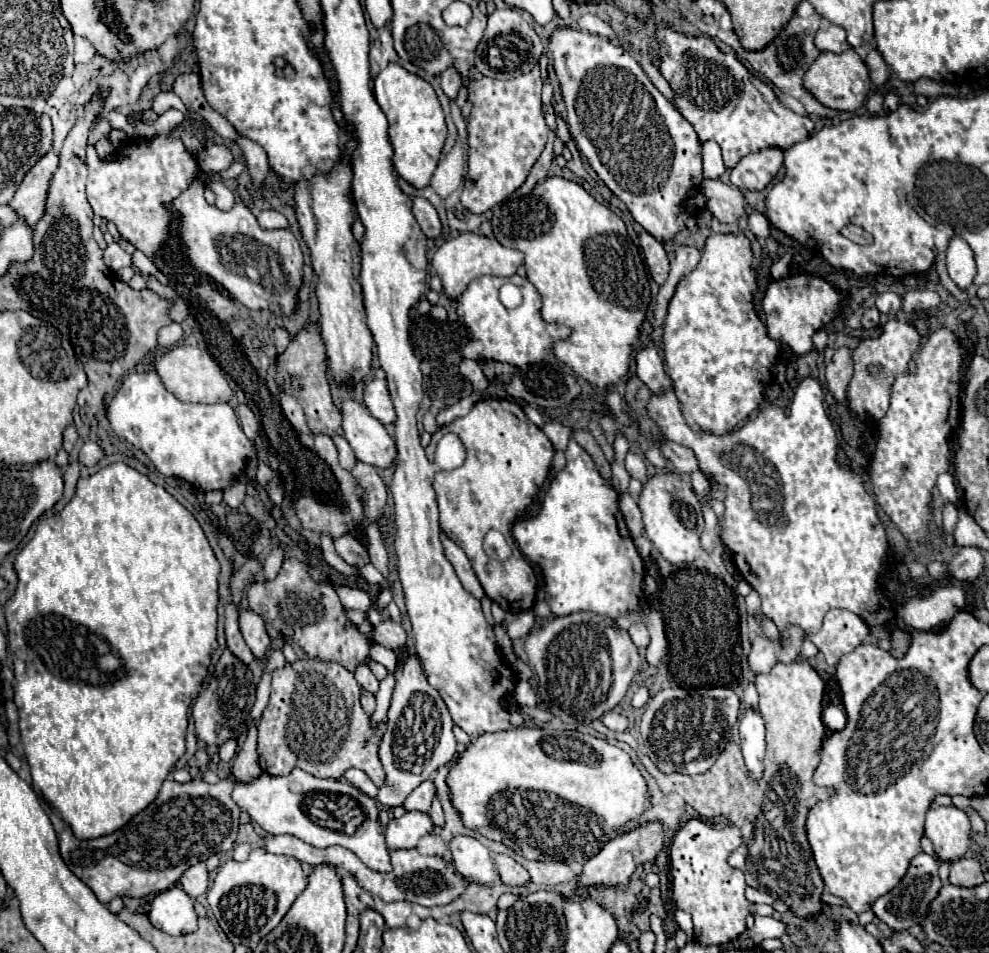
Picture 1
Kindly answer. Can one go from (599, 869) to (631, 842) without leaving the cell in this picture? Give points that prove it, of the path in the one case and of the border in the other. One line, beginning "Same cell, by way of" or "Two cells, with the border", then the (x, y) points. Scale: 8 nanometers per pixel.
Same cell, by way of (614, 847)

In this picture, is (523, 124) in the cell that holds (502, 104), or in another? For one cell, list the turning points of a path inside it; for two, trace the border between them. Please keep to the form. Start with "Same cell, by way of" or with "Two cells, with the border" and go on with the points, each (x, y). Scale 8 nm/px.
Same cell, by way of (513, 113)

